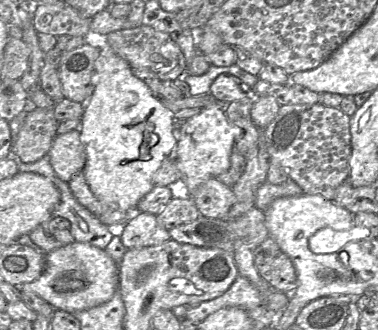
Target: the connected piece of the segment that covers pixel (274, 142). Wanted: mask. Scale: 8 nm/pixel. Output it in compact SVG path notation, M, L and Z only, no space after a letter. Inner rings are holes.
M321 103L284 104L261 132L269 159L275 160L286 171L303 194L322 196L333 201L336 189L348 179L350 116L339 107Z

